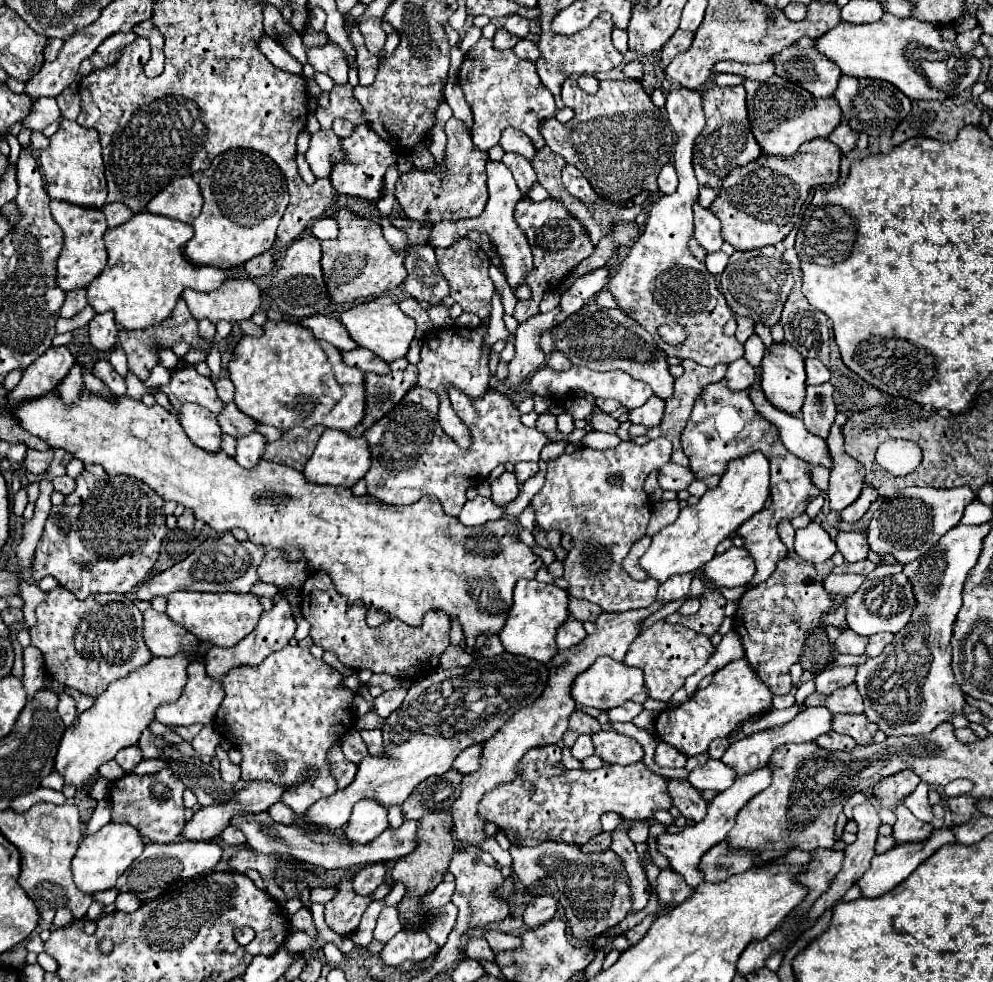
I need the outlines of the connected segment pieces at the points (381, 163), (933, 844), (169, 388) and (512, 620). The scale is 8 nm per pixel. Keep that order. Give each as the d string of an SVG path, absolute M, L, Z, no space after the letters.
M357 126L355 132L343 140L343 148L347 150L347 162L339 162L331 172L333 188L341 194L351 194L367 200L379 200L381 198L381 186L385 170L397 162L397 152L381 140L379 134L371 132L369 126Z
M941 828L941 830L935 830L925 842L917 842L917 844L897 844L895 848L891 848L889 852L885 854L875 854L873 860L871 860L871 866L869 870L863 874L863 880L859 880L859 888L861 888L861 896L865 898L877 898L889 890L893 890L897 884L901 884L923 860L927 860L937 848L941 848L943 844L953 844L955 838L951 834L949 828Z
M187 366L185 370L173 368L171 376L173 376L171 382L167 386L163 386L161 392L167 394L167 398L175 406L175 410L179 410L181 404L185 404L185 402L193 402L193 404L209 408L213 414L221 414L225 404L217 396L211 378L197 374L193 370L193 366Z
M519 580L515 586L513 608L509 612L505 628L499 634L505 650L511 654L535 658L539 662L549 662L557 654L557 644L555 644L557 630L563 626L563 620L569 618L567 604L569 596L565 590L537 580Z

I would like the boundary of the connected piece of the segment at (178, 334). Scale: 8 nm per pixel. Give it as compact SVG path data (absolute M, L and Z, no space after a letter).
M179 298L177 306L173 308L171 316L167 320L163 320L161 324L157 326L151 326L151 328L143 328L143 330L125 330L121 328L119 330L119 342L121 342L121 348L125 350L127 354L127 360L129 360L129 372L133 372L139 380L147 380L151 370L159 364L159 352L165 350L165 348L171 348L169 342L189 342L191 348L201 348L203 352L211 352L213 348L213 342L203 342L199 340L199 334L197 334L197 320L191 316L187 304L183 298Z

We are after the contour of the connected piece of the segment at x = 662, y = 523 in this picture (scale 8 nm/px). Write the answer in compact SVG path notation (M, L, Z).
M679 500L659 502L657 508L651 514L647 536L655 536L659 530L663 530L671 522L675 522L677 520L677 514L679 514Z

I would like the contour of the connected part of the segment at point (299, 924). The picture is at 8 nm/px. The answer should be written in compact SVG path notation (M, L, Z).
M305 907L291 917L291 924L295 929L308 934L313 938L318 937L318 931L312 920L311 912Z

